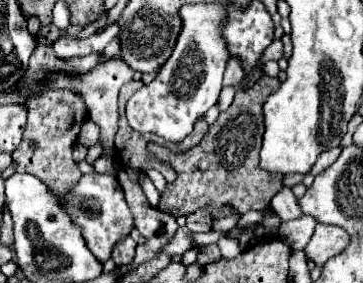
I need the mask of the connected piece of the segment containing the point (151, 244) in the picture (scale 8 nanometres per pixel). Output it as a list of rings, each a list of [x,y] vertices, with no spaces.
[[[123,167],[117,179],[125,191],[125,199],[135,217],[135,227],[145,237],[145,243],[137,247],[137,255],[133,259],[133,265],[141,265],[145,261],[159,257],[159,253],[171,243],[179,225],[175,221],[175,215],[149,207],[147,197],[137,181],[139,175],[135,171]]]

